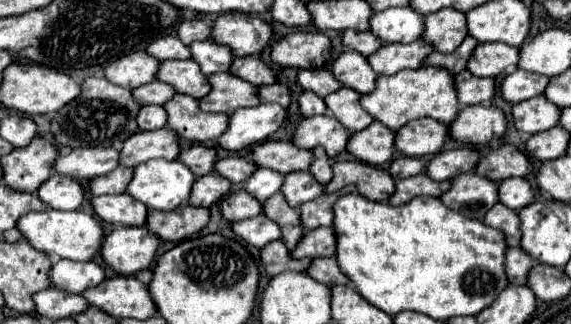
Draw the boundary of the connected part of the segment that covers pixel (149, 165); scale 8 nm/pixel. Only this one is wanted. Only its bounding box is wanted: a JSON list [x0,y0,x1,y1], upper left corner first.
[127,159,197,211]

